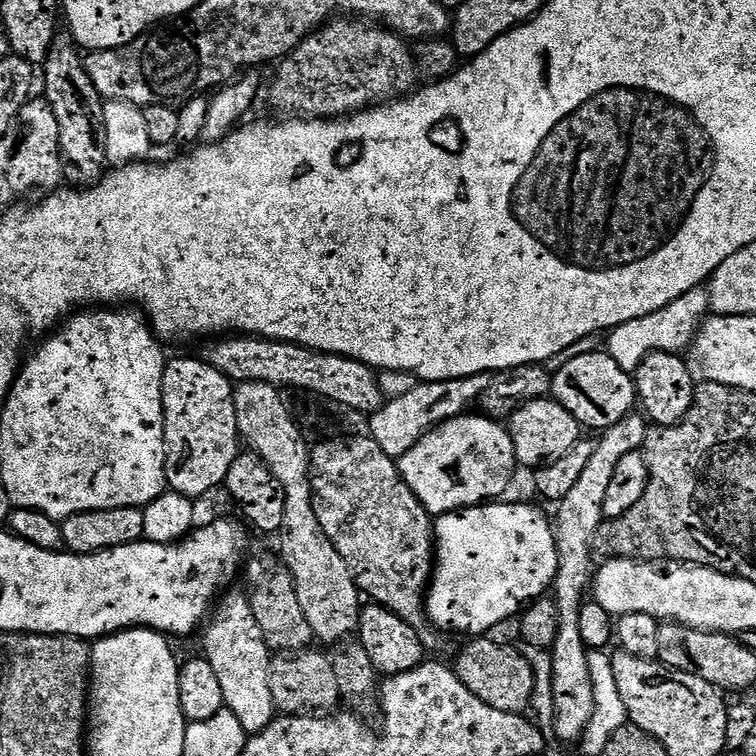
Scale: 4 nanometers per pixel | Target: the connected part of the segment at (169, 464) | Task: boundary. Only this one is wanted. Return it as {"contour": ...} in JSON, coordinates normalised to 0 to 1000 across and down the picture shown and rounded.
{"contour":[[[224,475],[217,483],[214,521],[221,644],[242,656],[263,659],[300,636],[304,616],[320,593],[308,504],[269,475]]]}

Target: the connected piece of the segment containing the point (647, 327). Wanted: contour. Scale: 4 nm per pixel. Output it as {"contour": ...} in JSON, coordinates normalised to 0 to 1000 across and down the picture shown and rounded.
{"contour":[[[930,380],[919,381],[902,389],[902,394],[886,399],[886,405],[865,410],[865,415],[854,415],[854,421],[839,421],[839,426],[808,435],[802,444],[802,464],[812,474],[812,479],[817,479],[817,484],[823,484],[823,489],[840,493],[844,483],[862,466],[909,467],[938,413],[935,385]]]}

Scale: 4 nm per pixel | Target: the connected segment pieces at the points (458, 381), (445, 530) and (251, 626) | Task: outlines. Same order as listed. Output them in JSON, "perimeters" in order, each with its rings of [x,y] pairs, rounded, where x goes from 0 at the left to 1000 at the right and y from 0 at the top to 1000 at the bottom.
{"perimeters":[[[[649,492],[627,495],[616,500],[601,500],[599,503],[562,503],[553,505],[544,517],[538,517],[532,525],[509,528],[508,536],[493,550],[485,552],[485,575],[492,578],[500,590],[505,590],[509,601],[520,606],[528,606],[548,590],[563,571],[577,566],[590,556],[599,556],[603,550],[615,549],[619,540],[631,533],[638,521],[647,515],[653,497]]],[[[642,664],[628,672],[591,677],[574,693],[574,755],[563,779],[563,813],[575,829],[620,836],[624,844],[646,839],[665,820],[687,816],[694,803],[731,776],[738,754],[738,728],[731,694],[704,667]]],[[[319,782],[295,788],[290,790],[288,803],[279,811],[269,832],[267,868],[278,876],[278,881],[283,881],[283,892],[288,892],[298,938],[310,944],[315,955],[320,955],[323,968],[337,971],[357,962],[368,947],[368,933],[362,929],[361,914],[357,913],[362,864],[347,844],[347,828],[341,817],[336,817],[336,807],[327,787]]]]}

